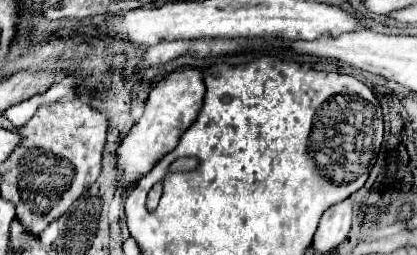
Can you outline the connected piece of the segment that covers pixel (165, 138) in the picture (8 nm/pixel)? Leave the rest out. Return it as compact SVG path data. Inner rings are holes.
M177 68L169 76L165 76L161 82L157 82L145 102L145 112L139 118L139 122L131 128L127 138L121 142L117 154L119 154L119 168L121 178L125 180L125 186L133 186L139 178L143 178L153 164L171 152L183 130L187 130L193 120L197 118L197 112L203 104L205 94L205 82L203 82L203 70L201 68Z

